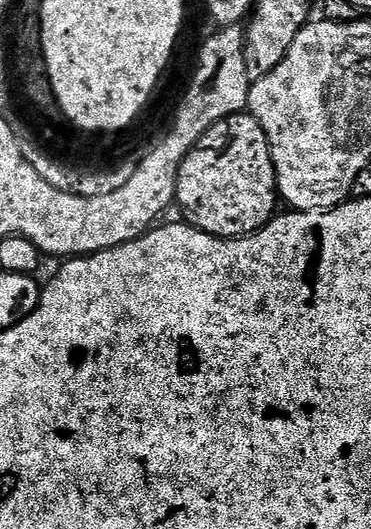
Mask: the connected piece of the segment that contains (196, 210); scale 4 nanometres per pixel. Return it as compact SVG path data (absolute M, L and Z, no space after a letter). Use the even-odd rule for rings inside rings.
M245 111L230 115L214 123L214 127L202 135L199 145L188 152L178 171L176 201L192 216L189 217L191 224L216 237L242 237L256 232L272 220L278 202L276 168L266 135L251 113Z

